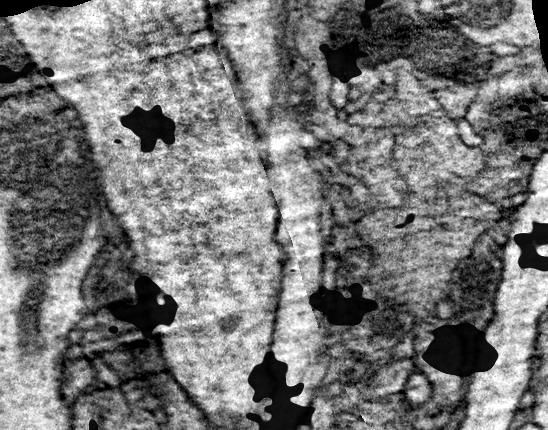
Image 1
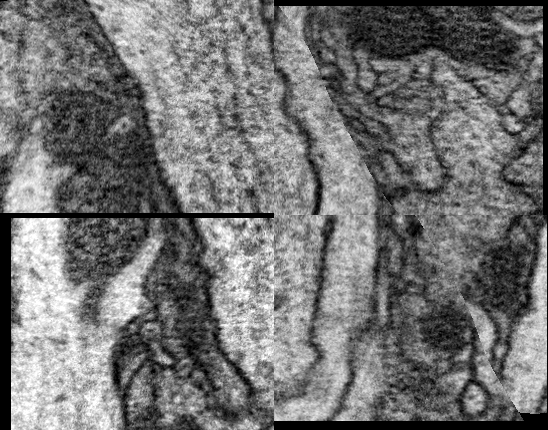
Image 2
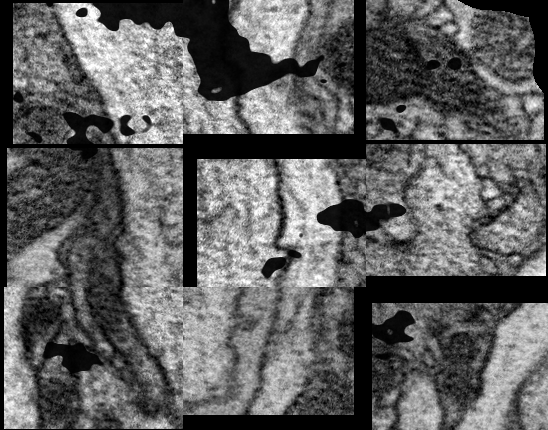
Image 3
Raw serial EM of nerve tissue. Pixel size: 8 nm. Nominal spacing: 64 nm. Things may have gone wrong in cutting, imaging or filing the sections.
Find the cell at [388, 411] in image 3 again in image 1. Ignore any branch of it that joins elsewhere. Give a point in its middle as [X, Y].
[389, 382]

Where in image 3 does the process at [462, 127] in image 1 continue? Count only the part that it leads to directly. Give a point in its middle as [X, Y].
[489, 192]

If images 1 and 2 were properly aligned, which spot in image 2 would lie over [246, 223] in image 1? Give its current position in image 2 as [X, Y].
[288, 200]

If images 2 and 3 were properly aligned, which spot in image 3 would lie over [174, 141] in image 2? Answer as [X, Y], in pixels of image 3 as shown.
[134, 153]

